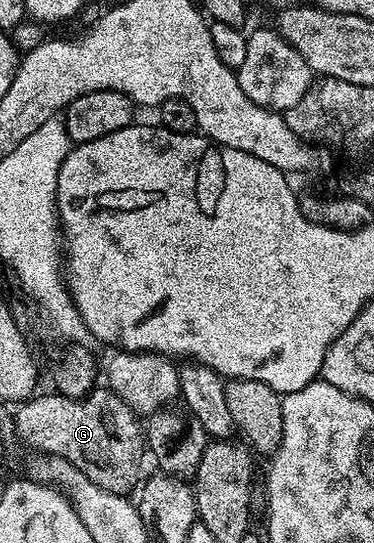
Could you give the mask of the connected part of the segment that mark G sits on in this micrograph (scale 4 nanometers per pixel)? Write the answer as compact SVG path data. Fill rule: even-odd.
M94 389L80 399L52 394L30 397L16 408L18 437L30 443L34 452L58 455L71 461L71 465L75 465L79 473L87 473L95 485L108 491L129 493L141 451L143 455L147 447L137 412L108 389Z

